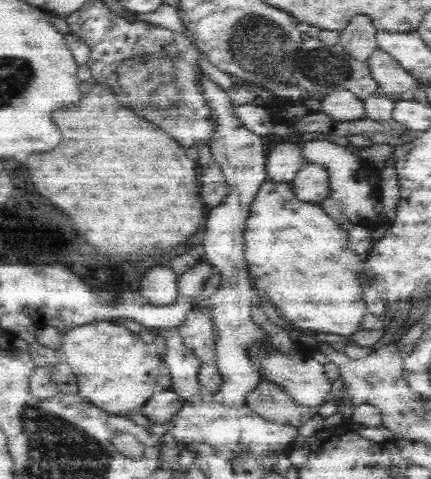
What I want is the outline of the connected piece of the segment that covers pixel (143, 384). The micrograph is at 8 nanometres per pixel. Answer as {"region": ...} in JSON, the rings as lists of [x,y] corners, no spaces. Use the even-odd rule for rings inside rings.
{"region":[[[100,321],[64,333],[59,355],[78,377],[79,395],[98,410],[118,415],[132,410],[138,412],[155,393],[162,360],[152,358],[146,346],[128,328]]]}

